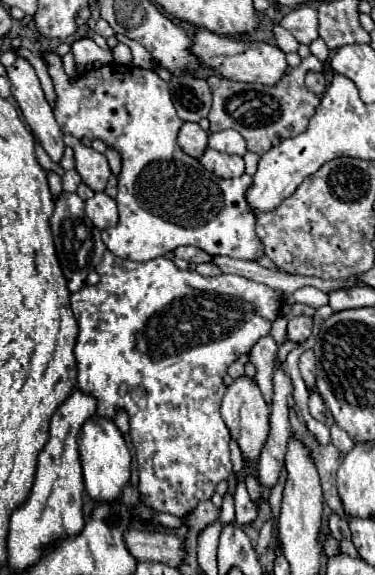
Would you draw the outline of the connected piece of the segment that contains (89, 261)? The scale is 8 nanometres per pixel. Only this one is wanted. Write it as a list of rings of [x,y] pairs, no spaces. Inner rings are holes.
[[[62,193],[56,201],[54,215],[50,217],[52,225],[52,235],[54,235],[54,245],[56,245],[56,255],[62,265],[62,271],[68,279],[68,289],[70,293],[80,291],[86,285],[86,277],[94,267],[100,263],[102,253],[106,251],[106,245],[100,239],[100,231],[84,217],[84,201],[66,201],[66,193]]]

